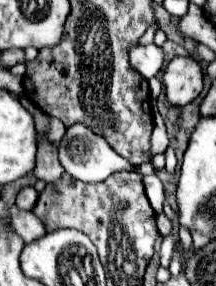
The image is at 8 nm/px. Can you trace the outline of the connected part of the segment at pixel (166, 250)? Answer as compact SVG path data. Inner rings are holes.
M169 234L163 238L163 244L161 244L161 266L165 268L169 268L169 260L173 254L173 242L175 242L175 236Z

